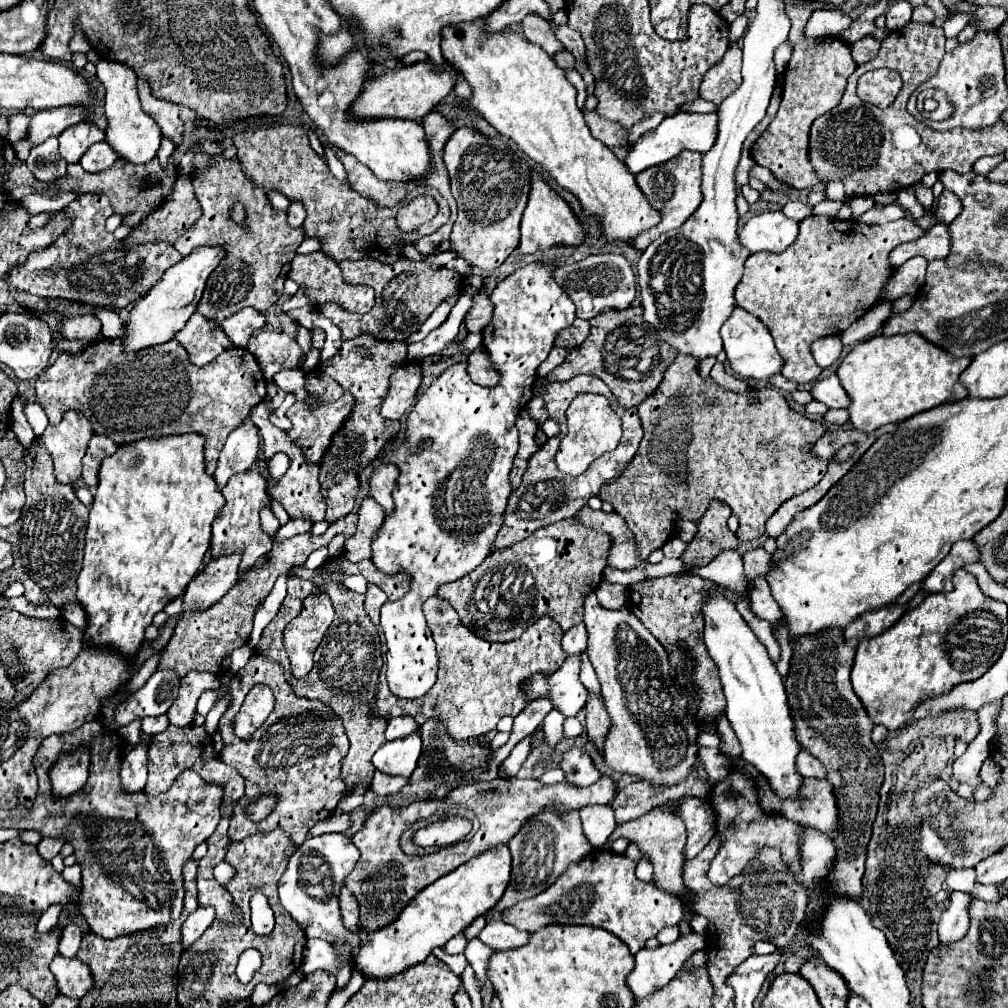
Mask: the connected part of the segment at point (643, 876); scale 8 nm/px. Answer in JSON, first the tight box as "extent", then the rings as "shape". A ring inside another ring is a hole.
{"extent":[636,859,655,885],"shape":[[[642,859],[636,865],[636,876],[642,881],[646,881],[655,885],[653,867],[651,863],[645,859]]]}

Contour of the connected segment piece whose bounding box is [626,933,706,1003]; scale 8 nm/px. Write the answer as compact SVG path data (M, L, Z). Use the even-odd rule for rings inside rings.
M688 933L686 937L680 937L676 943L660 945L658 949L642 949L636 955L636 965L632 973L626 977L634 1001L638 1003L650 993L662 989L662 985L668 985L670 979L674 979L676 973L682 969L686 957L690 957L692 951L704 947L704 935Z

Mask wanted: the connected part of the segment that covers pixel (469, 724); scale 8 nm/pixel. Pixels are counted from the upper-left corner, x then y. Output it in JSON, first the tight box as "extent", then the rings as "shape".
{"extent":[372,597,566,739],"shape":[[[430,597],[424,601],[424,615],[436,641],[438,679],[434,687],[418,699],[402,699],[390,691],[378,689],[376,703],[372,705],[372,709],[384,719],[412,715],[418,725],[422,725],[426,717],[442,717],[448,733],[454,739],[474,739],[492,731],[504,715],[516,717],[528,705],[528,701],[522,699],[522,693],[518,691],[520,681],[524,681],[526,677],[530,677],[530,673],[536,671],[552,673],[566,659],[562,657],[560,647],[564,631],[550,617],[538,619],[516,641],[488,643],[476,637],[470,629],[462,627],[458,613],[438,597]]]}

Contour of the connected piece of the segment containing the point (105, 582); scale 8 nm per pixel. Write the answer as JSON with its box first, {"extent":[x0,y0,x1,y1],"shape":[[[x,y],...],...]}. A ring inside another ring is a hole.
{"extent":[76,433,224,657],"shape":[[[198,433],[140,439],[120,445],[114,455],[102,461],[98,489],[86,525],[84,563],[76,593],[82,609],[88,613],[88,627],[84,631],[86,643],[108,645],[132,657],[142,645],[144,629],[152,623],[152,617],[162,611],[168,601],[178,597],[202,569],[210,547],[212,521],[224,505],[224,495],[206,473],[204,445],[206,439]]]}

